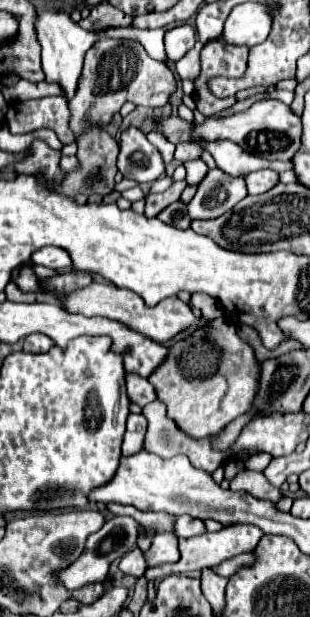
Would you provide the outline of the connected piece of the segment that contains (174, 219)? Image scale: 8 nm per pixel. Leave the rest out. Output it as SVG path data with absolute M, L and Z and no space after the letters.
M174 202L170 204L166 210L162 210L158 214L158 218L164 222L164 224L170 224L170 226L176 226L176 228L190 228L190 218L186 214L186 204L184 202Z

